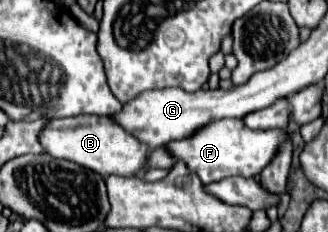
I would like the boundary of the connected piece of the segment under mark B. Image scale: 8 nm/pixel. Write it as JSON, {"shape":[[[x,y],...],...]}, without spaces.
{"shape":[[[72,116],[72,118],[54,118],[48,120],[38,136],[46,154],[62,160],[76,162],[88,170],[96,170],[100,176],[134,176],[144,170],[148,156],[148,146],[138,142],[132,134],[124,132],[108,116]]]}

